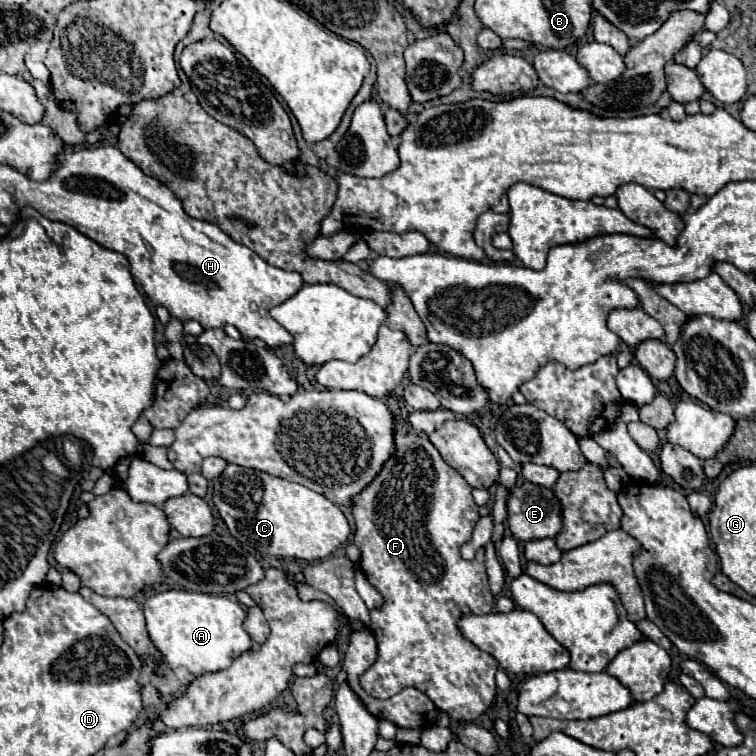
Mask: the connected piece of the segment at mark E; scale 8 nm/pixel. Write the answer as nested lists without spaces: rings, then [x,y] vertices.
[[[530,485],[514,487],[508,499],[508,529],[520,541],[556,537],[562,529],[560,503],[550,489]]]

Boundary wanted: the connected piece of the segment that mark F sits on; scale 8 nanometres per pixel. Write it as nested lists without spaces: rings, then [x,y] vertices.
[[[396,429],[394,431],[394,453],[392,457],[382,465],[382,469],[378,471],[378,475],[372,479],[372,483],[368,487],[364,487],[354,499],[352,499],[352,517],[354,517],[354,525],[356,525],[356,531],[354,531],[354,545],[360,549],[360,569],[362,573],[366,575],[366,579],[370,581],[370,585],[374,585],[380,595],[384,597],[384,603],[380,609],[372,609],[370,611],[370,631],[378,643],[378,659],[376,663],[360,677],[360,685],[364,687],[366,693],[370,693],[372,697],[376,699],[388,699],[396,693],[400,693],[402,689],[406,687],[416,687],[420,689],[422,693],[426,693],[432,703],[440,709],[440,711],[446,711],[450,715],[450,719],[454,721],[476,721],[484,711],[486,707],[492,703],[494,695],[496,695],[496,683],[494,683],[494,673],[498,671],[498,661],[478,649],[474,643],[470,643],[458,629],[458,619],[460,615],[486,615],[486,613],[492,613],[494,609],[494,595],[490,593],[488,589],[488,577],[486,577],[486,567],[484,567],[484,549],[478,549],[476,551],[476,557],[472,561],[466,561],[462,559],[460,555],[460,547],[464,543],[470,541],[472,537],[472,529],[474,525],[478,523],[480,519],[480,513],[478,513],[478,507],[472,499],[472,487],[466,483],[466,479],[454,469],[450,467],[442,455],[438,453],[438,449],[430,443],[430,439],[424,435],[424,433],[408,433],[408,431],[400,431]]]

